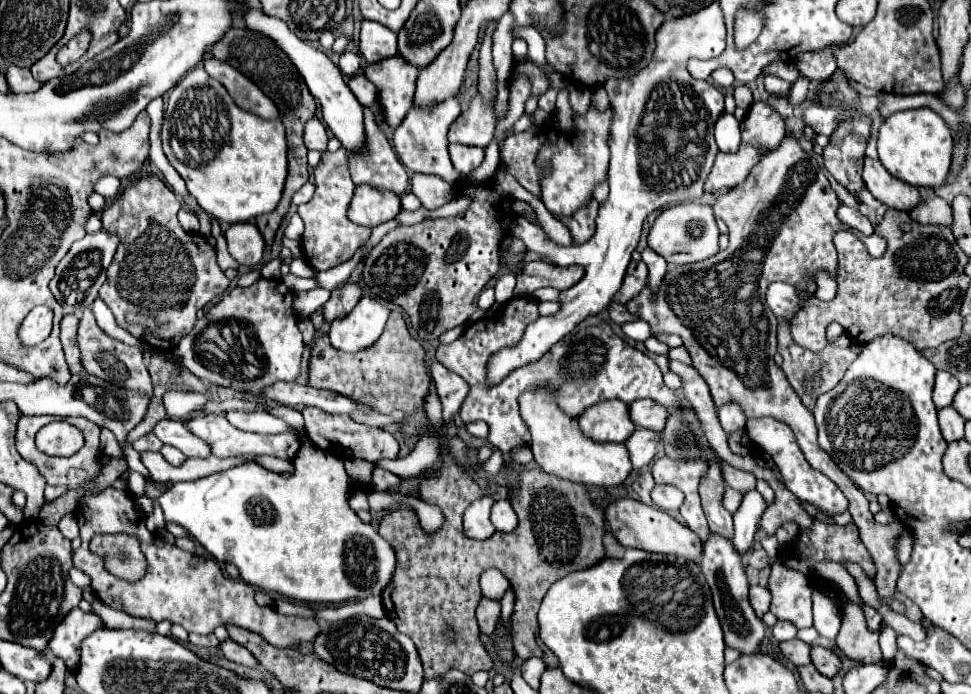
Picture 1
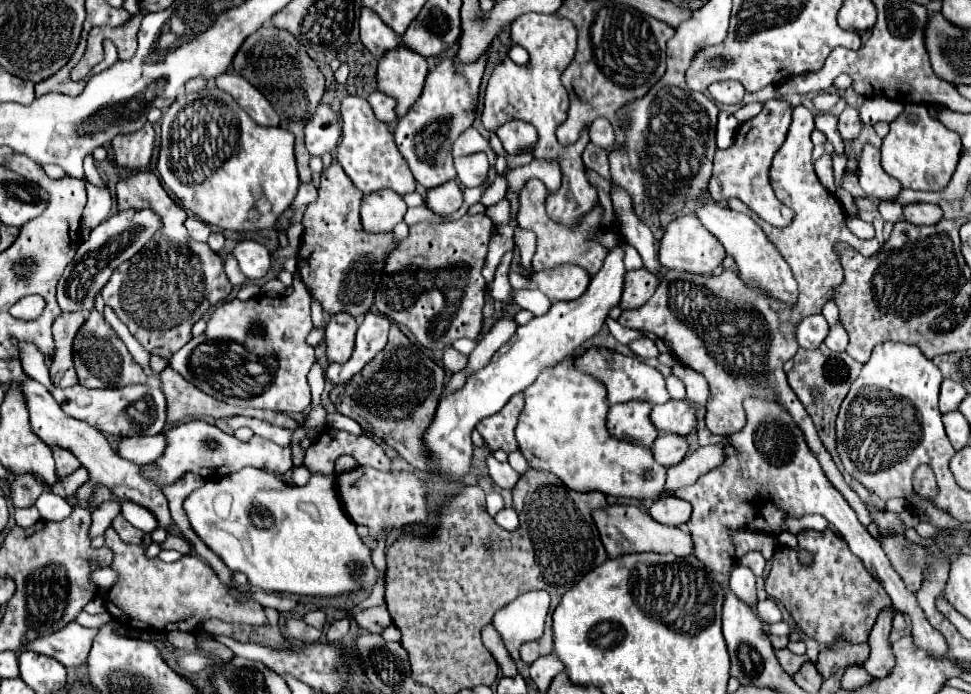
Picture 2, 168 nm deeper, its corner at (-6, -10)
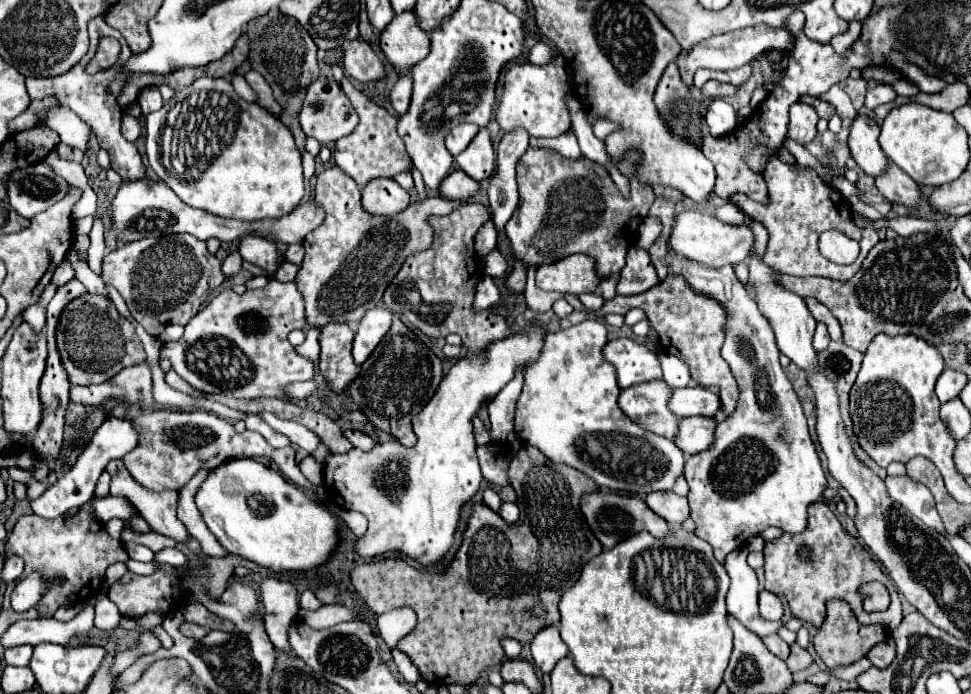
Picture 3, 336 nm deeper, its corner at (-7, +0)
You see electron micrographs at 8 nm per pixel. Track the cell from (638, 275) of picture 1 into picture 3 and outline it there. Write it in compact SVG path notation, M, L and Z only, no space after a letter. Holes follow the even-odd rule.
M631 246L627 254L627 264L619 274L617 294L641 294L655 284L659 284L659 278L649 260L649 252L639 246Z

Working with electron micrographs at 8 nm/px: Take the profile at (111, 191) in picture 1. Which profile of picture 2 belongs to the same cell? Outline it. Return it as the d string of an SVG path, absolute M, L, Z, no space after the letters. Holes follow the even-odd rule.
M88 156L88 158L84 160L84 172L86 172L86 178L88 178L88 182L90 182L90 184L94 184L94 186L98 186L98 188L104 188L104 190L106 190L108 186L106 186L106 182L100 178L100 174L98 174L98 170L92 166L92 162L94 162L94 160L92 160L92 156Z

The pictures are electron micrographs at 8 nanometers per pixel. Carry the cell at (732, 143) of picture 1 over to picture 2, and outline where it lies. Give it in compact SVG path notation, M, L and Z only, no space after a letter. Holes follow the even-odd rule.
M720 110L718 126L716 126L716 144L718 144L718 148L726 150L726 148L732 146L736 128L738 128L738 120L734 118L734 114L730 110Z

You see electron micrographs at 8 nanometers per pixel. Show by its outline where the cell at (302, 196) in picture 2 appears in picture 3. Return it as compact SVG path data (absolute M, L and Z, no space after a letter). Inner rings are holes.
M301 152L301 162L303 162L305 180L311 180L313 174L315 174L315 158L309 152Z

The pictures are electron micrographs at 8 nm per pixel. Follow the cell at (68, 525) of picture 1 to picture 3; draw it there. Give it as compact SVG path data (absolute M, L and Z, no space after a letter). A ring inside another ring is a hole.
M109 416L101 428L93 434L91 442L83 448L83 452L79 454L77 462L71 466L71 470L59 478L53 486L47 488L47 492L31 502L31 508L35 514L51 520L51 518L57 518L59 514L65 514L69 508L77 508L77 506L83 506L85 502L89 502L93 498L93 492L95 492L95 484L101 476L101 472L105 470L105 466L113 460L113 458L121 458L125 456L127 452L131 452L133 448L137 446L137 432L133 428L133 424L127 420L127 418L115 418L115 416Z

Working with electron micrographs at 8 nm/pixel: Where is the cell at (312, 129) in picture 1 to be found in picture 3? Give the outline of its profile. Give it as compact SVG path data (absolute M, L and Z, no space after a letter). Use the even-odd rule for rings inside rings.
M317 78L307 88L307 94L305 94L305 100L303 100L303 106L299 112L299 122L307 136L317 138L321 146L329 146L335 140L351 134L355 130L355 126L359 124L359 116L357 116L355 108L351 106L349 98L345 96L345 92L341 90L341 86L333 78Z

